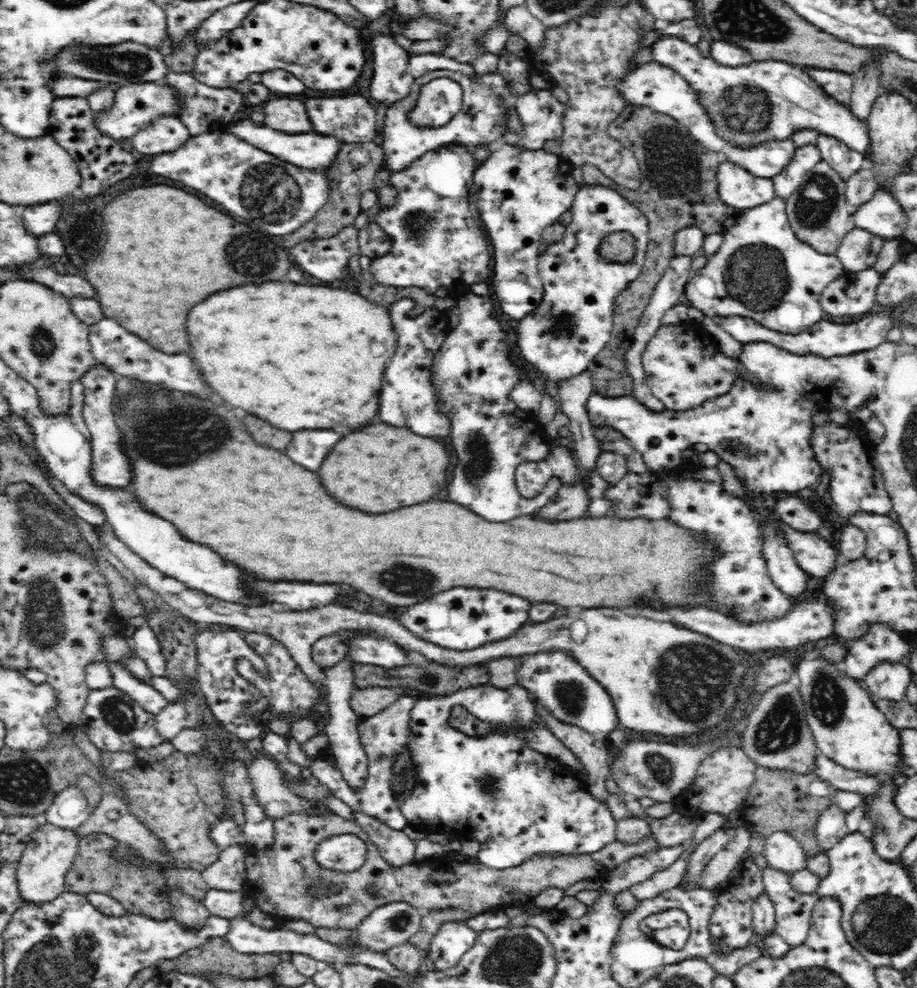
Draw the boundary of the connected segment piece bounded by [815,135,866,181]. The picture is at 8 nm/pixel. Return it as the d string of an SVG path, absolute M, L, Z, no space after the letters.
M819 135L816 148L820 150L821 157L826 161L844 180L848 180L854 172L864 168L864 156L848 148L841 140Z

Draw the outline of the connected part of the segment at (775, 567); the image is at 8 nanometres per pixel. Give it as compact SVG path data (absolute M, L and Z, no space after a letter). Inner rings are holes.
M762 522L762 531L764 538L768 540L763 546L764 558L768 562L768 572L774 578L774 584L778 589L782 590L784 594L788 594L788 598L800 596L806 592L806 584L808 584L808 574L804 570L800 570L800 566L793 557L792 550L788 545L784 544L784 537L777 536L773 532L771 526Z

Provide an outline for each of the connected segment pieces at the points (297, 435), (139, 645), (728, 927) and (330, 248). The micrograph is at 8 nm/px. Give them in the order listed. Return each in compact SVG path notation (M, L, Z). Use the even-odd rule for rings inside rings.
M298 430L292 434L286 456L290 456L292 462L304 466L306 470L316 472L338 440L340 436L332 430Z
M149 626L138 627L135 630L131 643L134 647L134 653L147 664L152 674L166 677L166 657L162 654L162 647L156 633Z
M748 850L740 860L739 866L729 874L726 881L722 881L714 890L714 895L719 900L714 905L709 920L709 929L711 936L719 939L724 947L744 948L750 945L750 940L754 938L752 905L765 892L763 872L756 866L755 858L756 855Z
M348 226L334 237L304 240L290 248L292 262L298 264L306 274L320 282L340 282L348 272L349 260L360 254L358 229Z

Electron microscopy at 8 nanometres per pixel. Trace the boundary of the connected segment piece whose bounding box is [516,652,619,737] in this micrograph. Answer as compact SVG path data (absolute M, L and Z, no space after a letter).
M537 652L523 655L517 661L518 686L524 687L533 698L537 698L552 712L554 719L582 728L597 737L606 736L619 726L617 712L606 690L566 653Z

